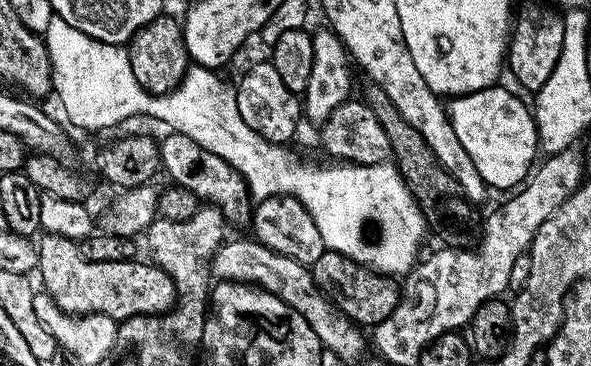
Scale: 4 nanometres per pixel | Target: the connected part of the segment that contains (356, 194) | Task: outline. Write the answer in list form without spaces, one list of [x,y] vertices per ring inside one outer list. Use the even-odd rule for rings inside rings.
[[[54,17],[50,21],[50,25],[42,33],[44,44],[48,47],[48,56],[52,62],[52,85],[54,88],[55,98],[60,98],[60,107],[64,110],[64,115],[76,127],[81,127],[84,131],[100,131],[103,127],[116,127],[119,123],[124,123],[127,119],[132,119],[135,115],[149,115],[152,119],[157,119],[160,123],[165,123],[168,129],[171,129],[175,134],[185,135],[194,141],[198,141],[198,145],[202,145],[202,149],[210,149],[210,153],[218,153],[218,157],[222,157],[222,161],[226,161],[243,177],[245,183],[253,200],[259,201],[262,199],[269,199],[275,195],[292,195],[296,200],[303,205],[310,213],[310,217],[316,225],[318,231],[322,233],[322,241],[325,248],[330,251],[337,251],[346,257],[350,257],[355,263],[360,264],[361,267],[370,267],[373,271],[380,272],[381,275],[389,277],[403,277],[416,266],[418,256],[421,254],[420,242],[424,239],[424,230],[426,224],[424,222],[424,215],[420,212],[419,205],[416,204],[416,199],[412,195],[411,189],[404,184],[404,178],[396,170],[391,162],[385,161],[382,163],[366,163],[363,165],[334,165],[338,167],[319,167],[316,163],[303,163],[298,156],[292,151],[287,151],[287,146],[279,143],[271,143],[266,141],[258,133],[254,133],[254,129],[250,129],[250,125],[246,125],[246,121],[242,121],[242,117],[238,113],[238,101],[236,100],[236,93],[233,84],[230,82],[223,83],[219,79],[217,72],[212,69],[205,69],[199,65],[189,66],[188,70],[184,73],[184,78],[181,79],[178,86],[169,91],[166,95],[153,95],[144,88],[138,81],[138,77],[134,77],[134,69],[130,65],[130,57],[127,50],[119,43],[103,43],[97,39],[91,39],[86,33],[82,33],[78,29],[74,29],[74,25],[70,25],[62,18]]]

